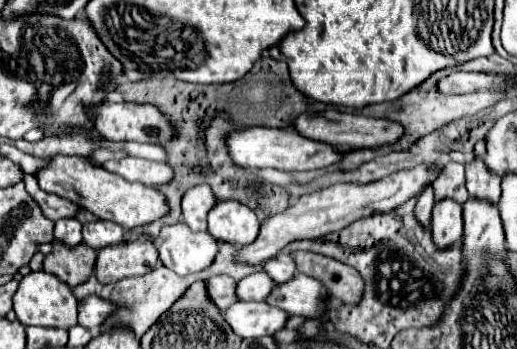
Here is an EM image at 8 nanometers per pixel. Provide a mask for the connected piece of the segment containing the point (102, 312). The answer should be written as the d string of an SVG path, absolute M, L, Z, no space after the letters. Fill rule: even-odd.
M86 297L78 303L78 325L96 333L100 325L118 311L118 305L102 297Z

